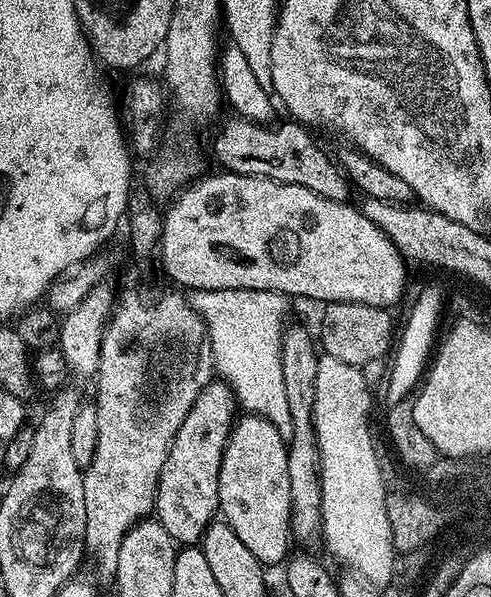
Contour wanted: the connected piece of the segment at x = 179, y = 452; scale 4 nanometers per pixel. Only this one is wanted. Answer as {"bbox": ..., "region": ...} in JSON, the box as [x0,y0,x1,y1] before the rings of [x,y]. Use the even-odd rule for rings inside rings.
{"bbox":[156,382,235,545],"region":[[[211,382],[196,402],[192,402],[188,418],[184,418],[180,430],[176,430],[168,458],[158,475],[156,518],[179,545],[197,545],[206,527],[216,519],[222,451],[226,448],[235,419],[234,391],[224,382]]]}

